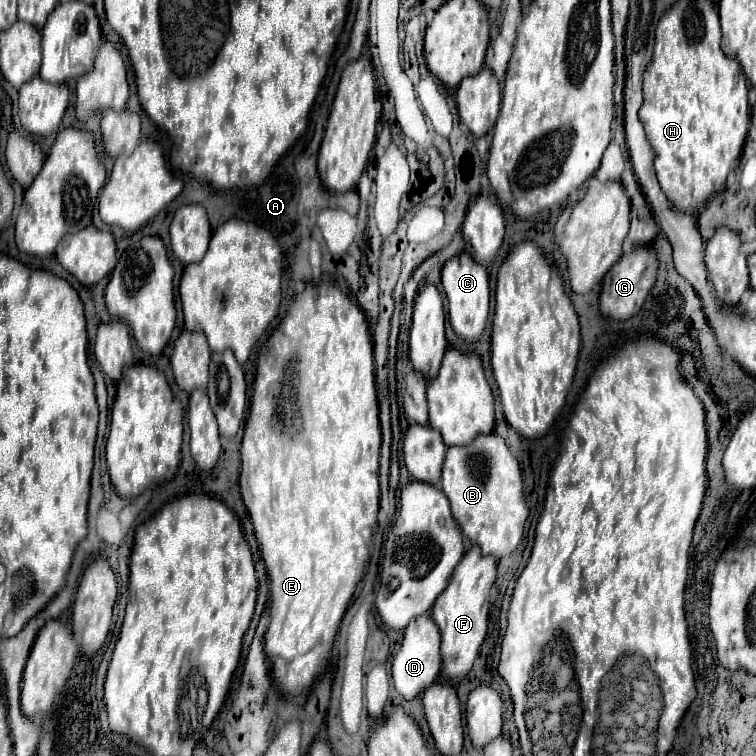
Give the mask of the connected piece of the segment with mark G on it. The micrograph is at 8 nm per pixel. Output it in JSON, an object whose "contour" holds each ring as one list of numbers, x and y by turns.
{"contour":[[650,244,636,246,630,254,624,254,604,276,602,294,600,294,602,314,614,320,626,320,634,316,642,308,652,286,656,284,656,276,658,276,658,258,656,258,656,250]]}

